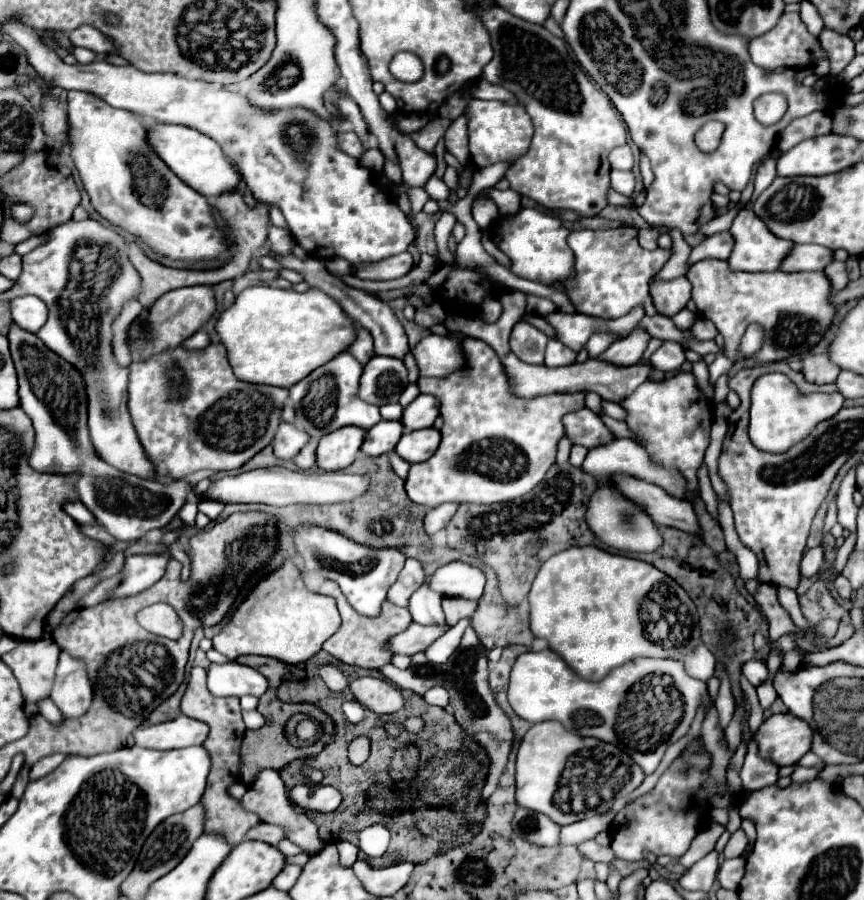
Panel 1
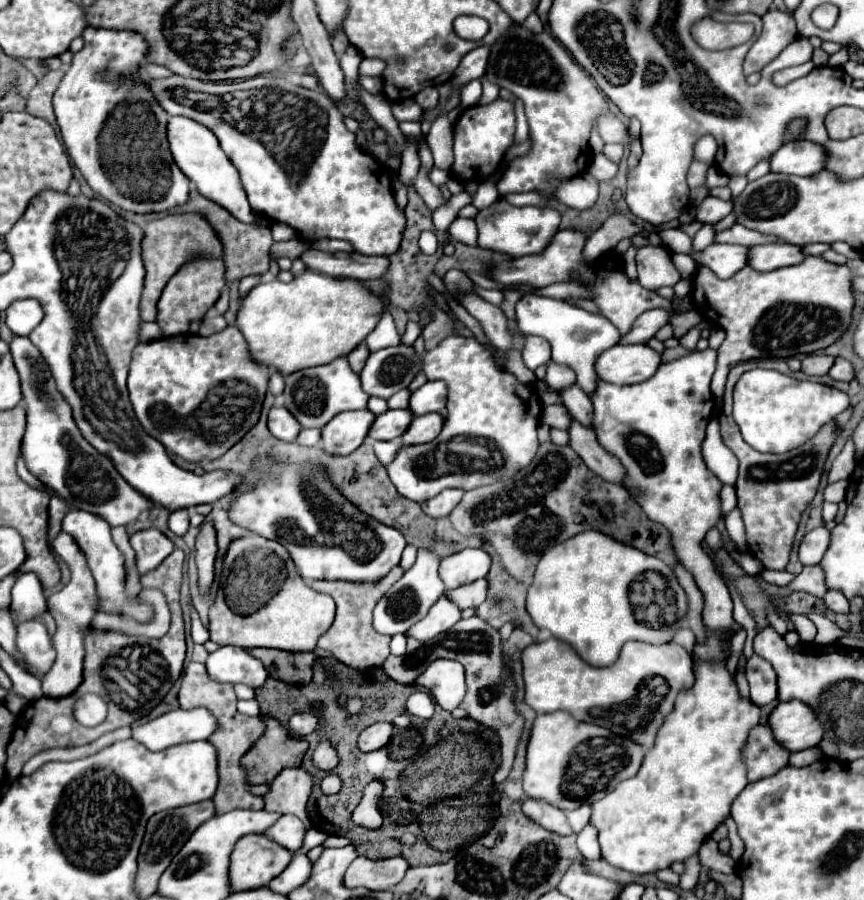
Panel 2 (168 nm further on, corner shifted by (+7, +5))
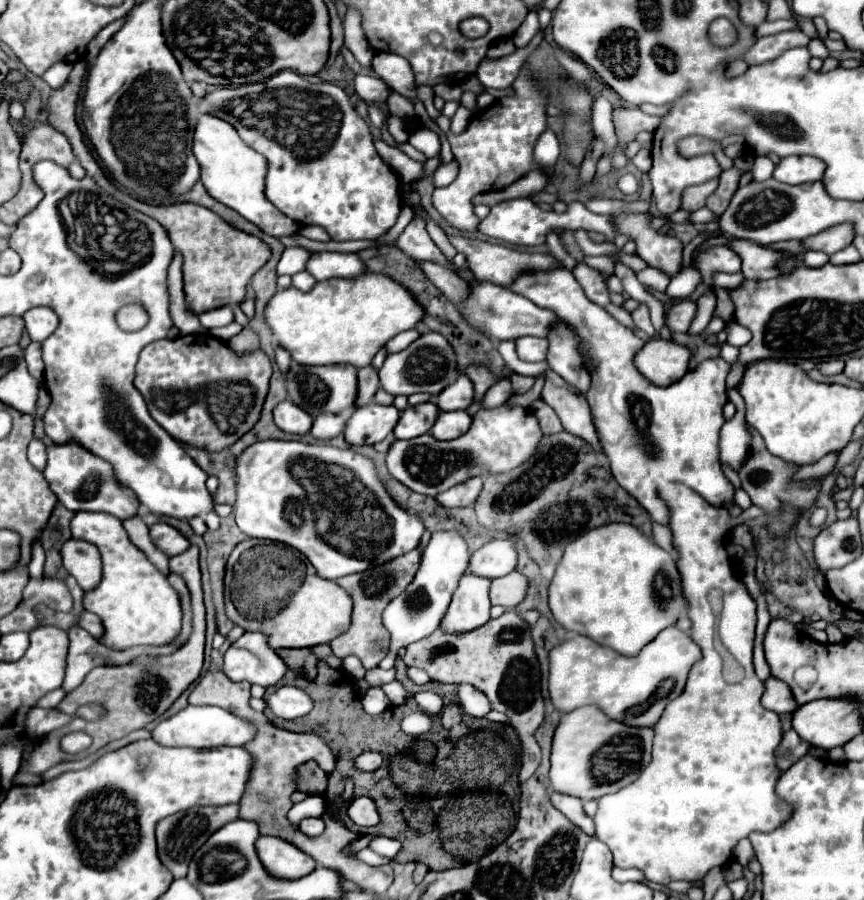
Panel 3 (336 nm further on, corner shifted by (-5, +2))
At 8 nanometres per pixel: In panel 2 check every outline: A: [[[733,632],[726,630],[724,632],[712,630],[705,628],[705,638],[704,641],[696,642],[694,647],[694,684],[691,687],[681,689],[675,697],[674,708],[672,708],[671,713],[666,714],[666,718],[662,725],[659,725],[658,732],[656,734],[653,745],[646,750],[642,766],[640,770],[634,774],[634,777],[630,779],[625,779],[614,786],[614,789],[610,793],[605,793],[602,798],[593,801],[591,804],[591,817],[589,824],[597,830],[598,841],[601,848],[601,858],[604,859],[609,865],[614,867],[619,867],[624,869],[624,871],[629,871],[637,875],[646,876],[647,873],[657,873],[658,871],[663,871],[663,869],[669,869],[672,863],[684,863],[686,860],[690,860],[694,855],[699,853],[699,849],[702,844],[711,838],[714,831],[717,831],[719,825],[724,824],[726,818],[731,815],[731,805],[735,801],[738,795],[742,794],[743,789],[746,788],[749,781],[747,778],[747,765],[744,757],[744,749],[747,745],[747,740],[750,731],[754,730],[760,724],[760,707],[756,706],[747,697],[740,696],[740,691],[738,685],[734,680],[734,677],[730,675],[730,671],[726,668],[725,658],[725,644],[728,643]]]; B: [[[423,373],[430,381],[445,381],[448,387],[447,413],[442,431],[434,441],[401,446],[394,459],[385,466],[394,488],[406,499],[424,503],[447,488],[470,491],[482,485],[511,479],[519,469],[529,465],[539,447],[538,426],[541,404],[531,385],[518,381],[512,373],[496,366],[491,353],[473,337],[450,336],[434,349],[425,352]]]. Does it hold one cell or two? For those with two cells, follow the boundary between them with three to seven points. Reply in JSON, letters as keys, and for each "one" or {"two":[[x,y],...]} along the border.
{"A":"one","B":"one"}

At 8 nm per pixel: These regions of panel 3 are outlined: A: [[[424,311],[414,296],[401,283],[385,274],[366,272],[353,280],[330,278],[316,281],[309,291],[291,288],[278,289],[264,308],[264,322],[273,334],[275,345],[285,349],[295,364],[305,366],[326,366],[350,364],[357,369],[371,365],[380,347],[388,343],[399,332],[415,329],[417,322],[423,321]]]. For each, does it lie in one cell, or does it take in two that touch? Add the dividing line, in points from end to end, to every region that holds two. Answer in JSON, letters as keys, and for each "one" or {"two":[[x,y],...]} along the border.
{"A":"one"}

